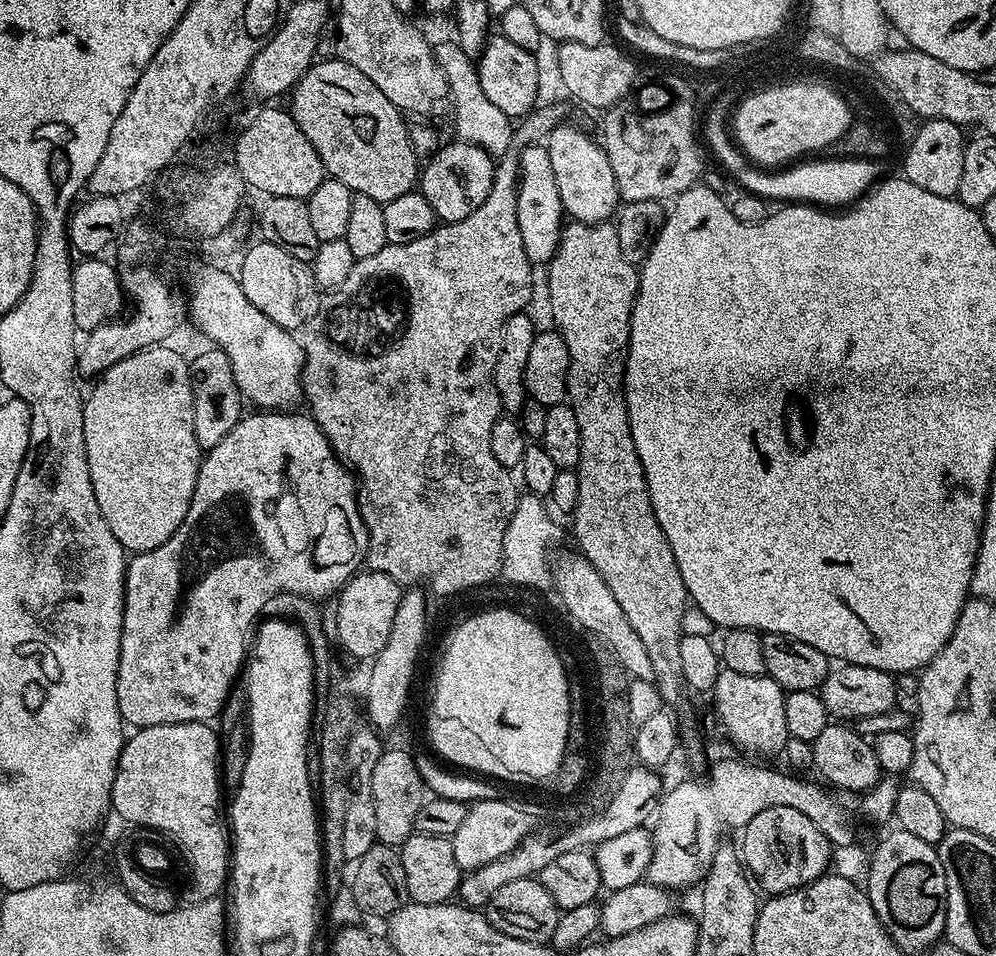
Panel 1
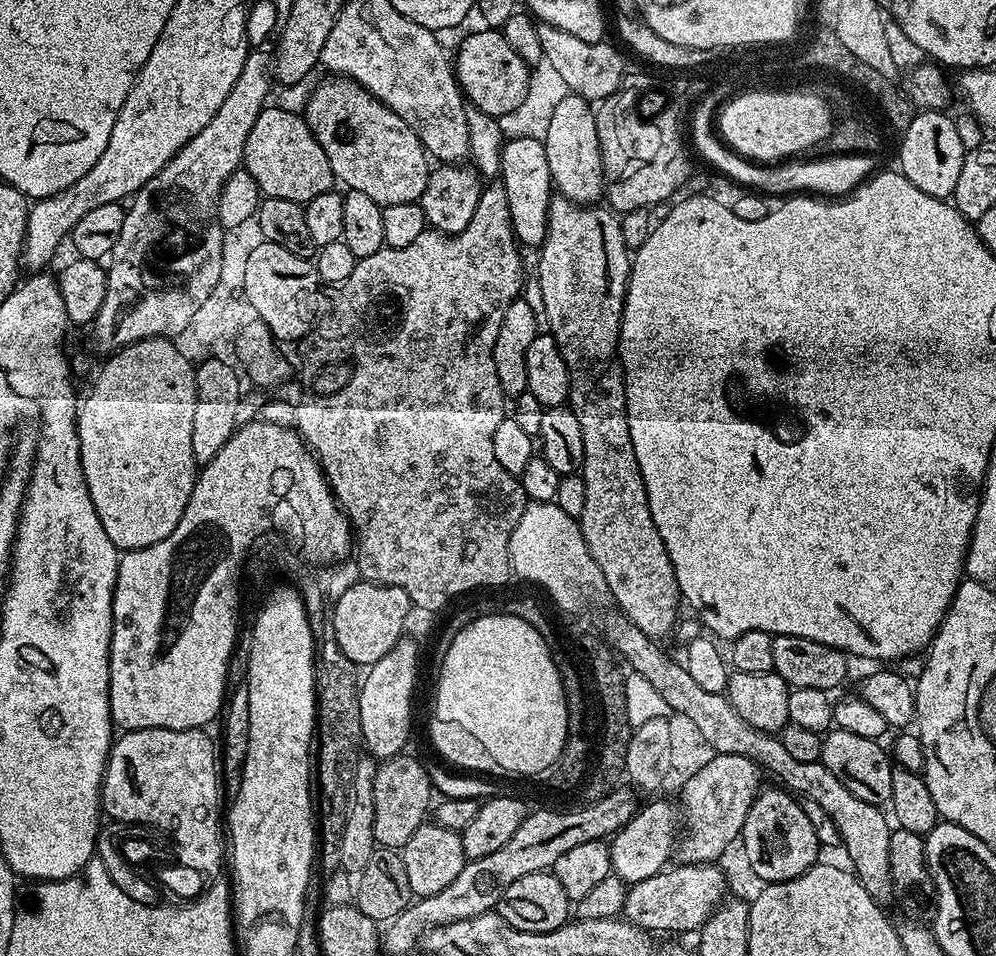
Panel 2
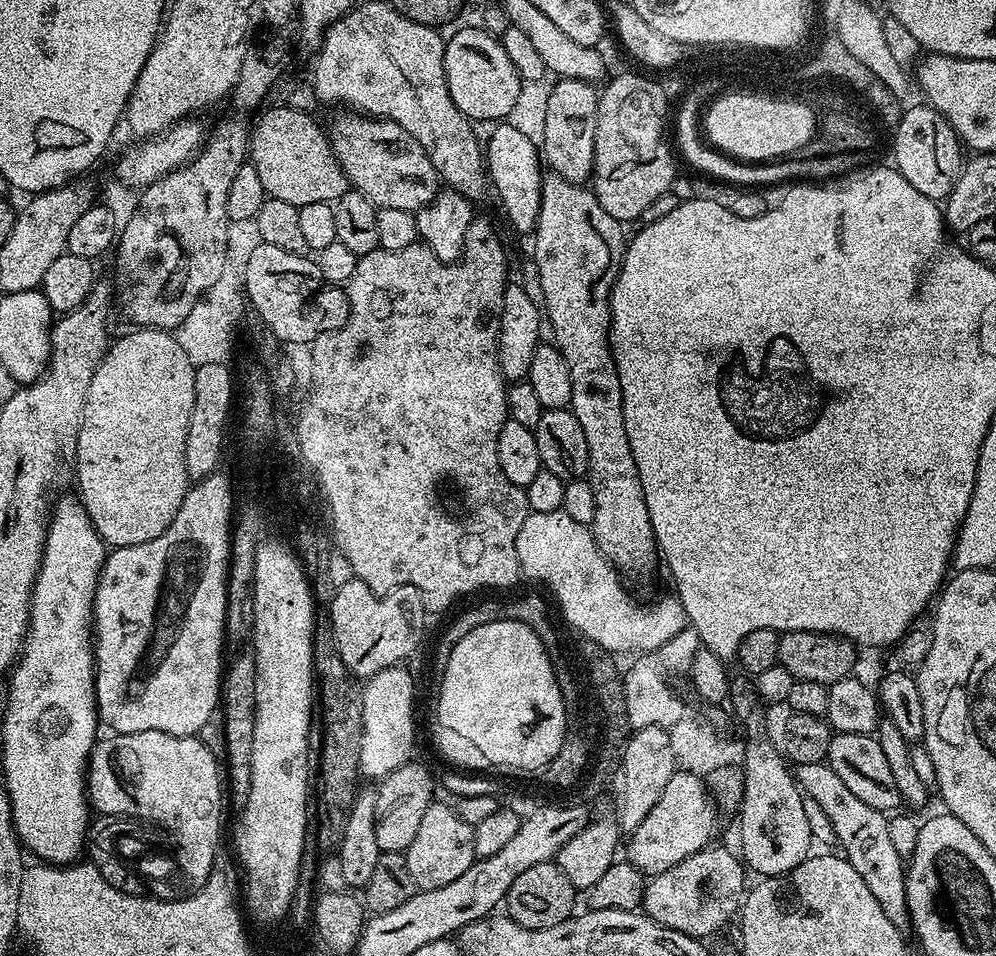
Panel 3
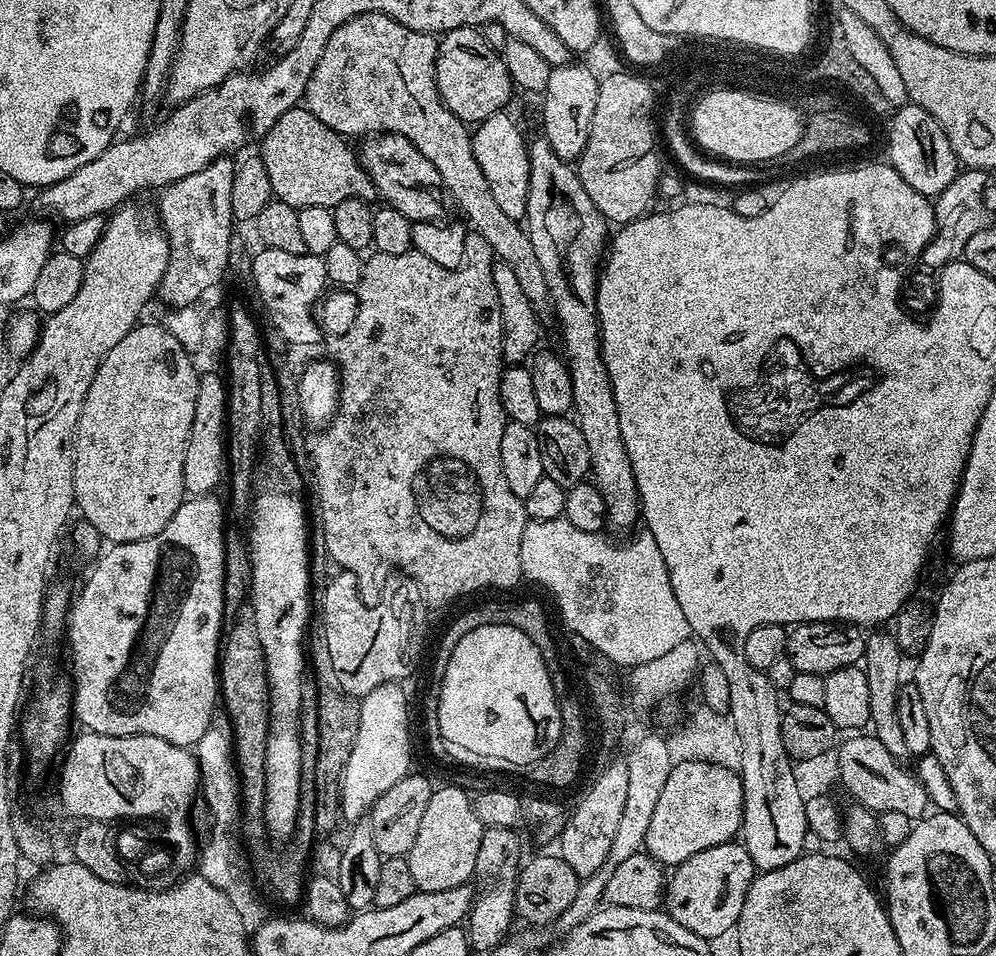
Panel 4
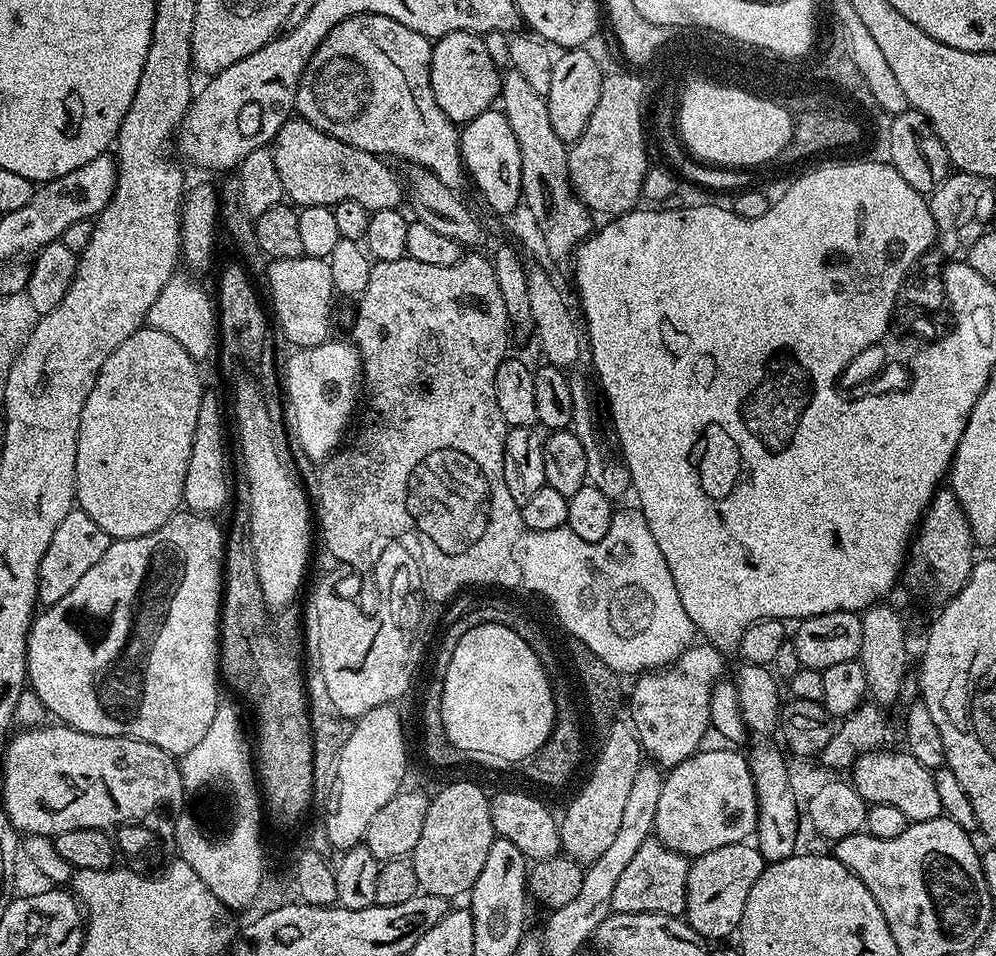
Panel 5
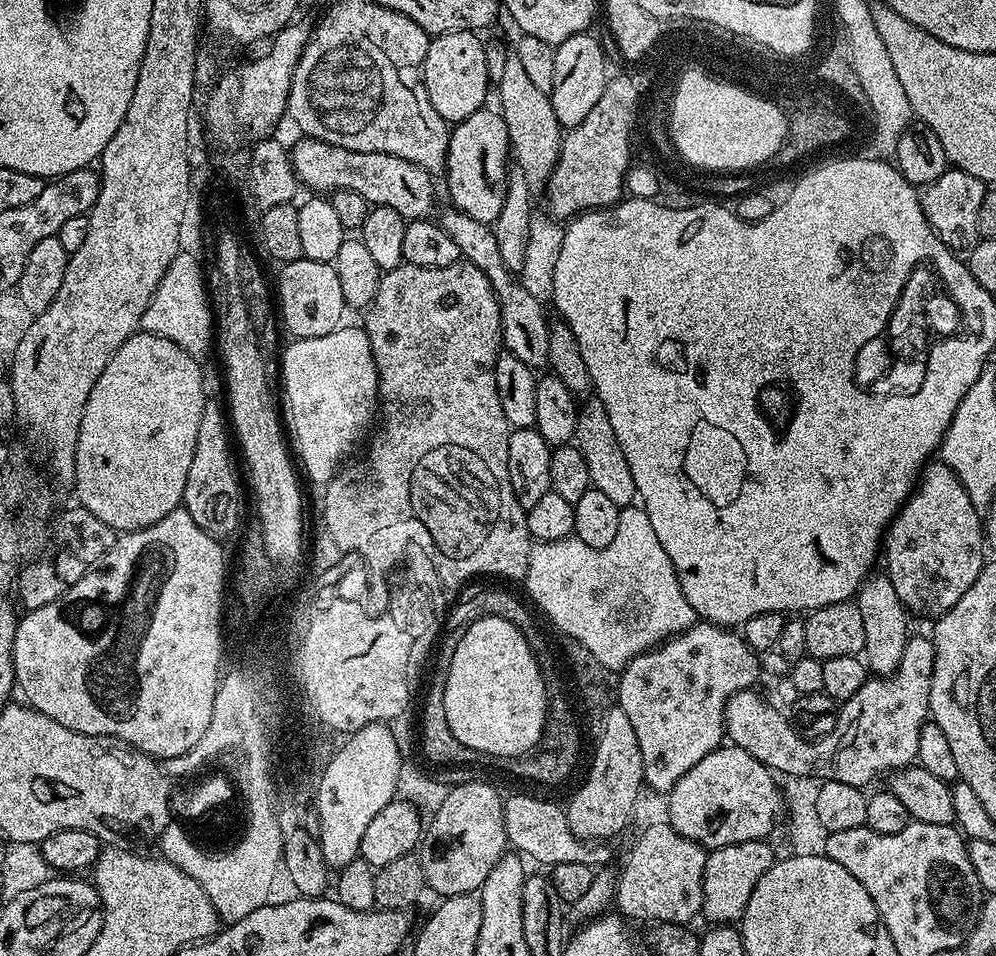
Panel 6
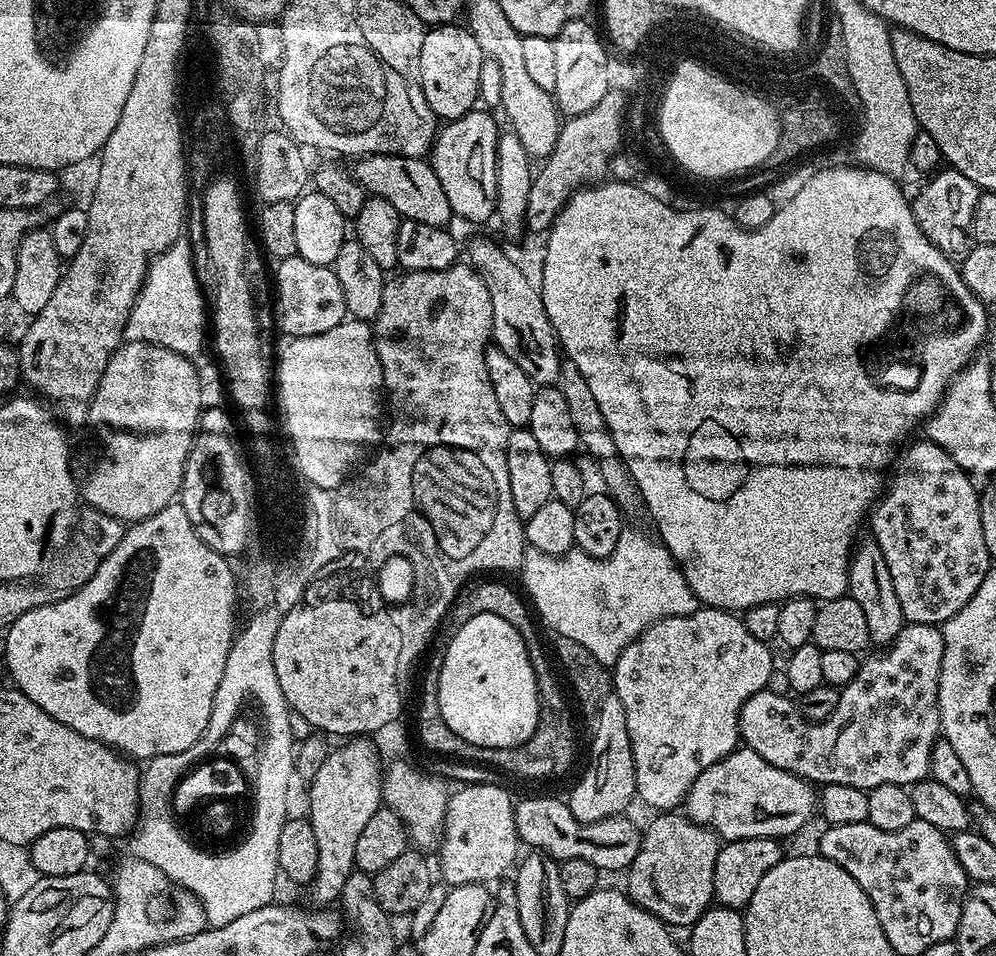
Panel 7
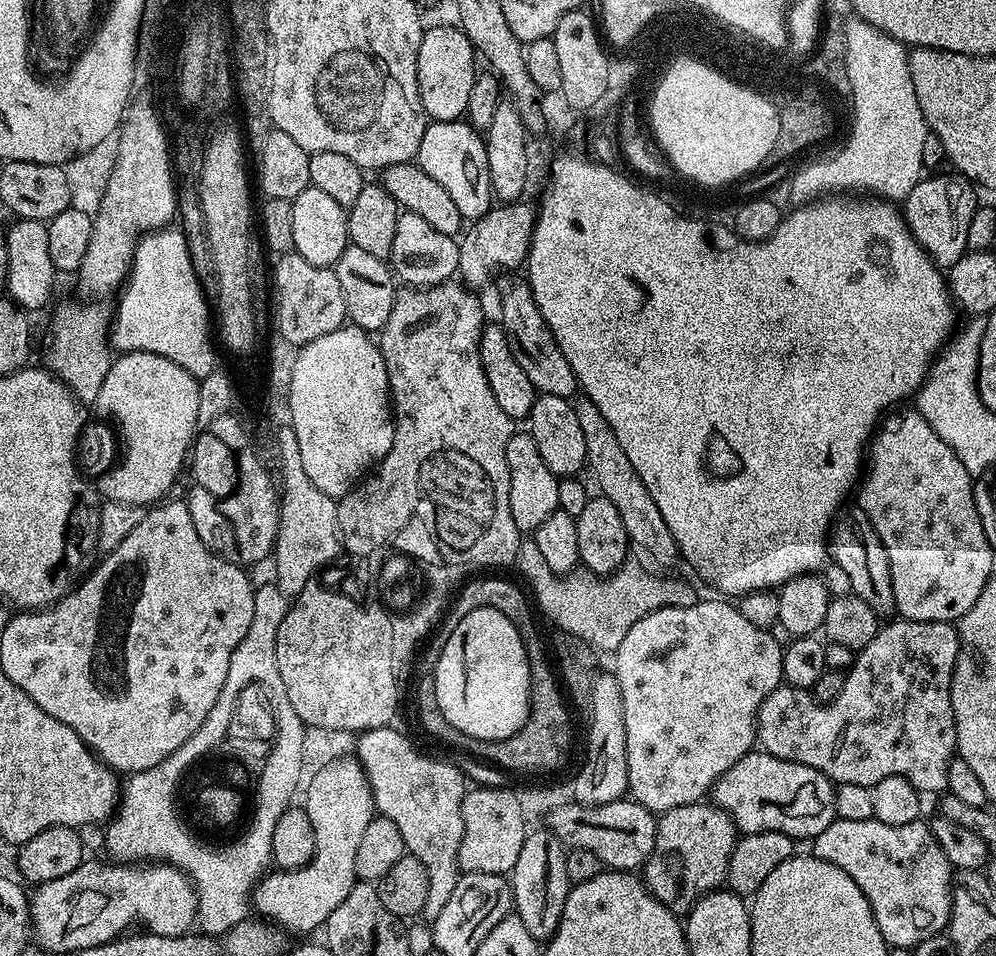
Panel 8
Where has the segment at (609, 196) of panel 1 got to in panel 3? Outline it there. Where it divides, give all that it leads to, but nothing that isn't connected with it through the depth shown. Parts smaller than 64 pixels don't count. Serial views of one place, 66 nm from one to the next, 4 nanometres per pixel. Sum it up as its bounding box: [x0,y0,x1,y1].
[542,79,597,185]

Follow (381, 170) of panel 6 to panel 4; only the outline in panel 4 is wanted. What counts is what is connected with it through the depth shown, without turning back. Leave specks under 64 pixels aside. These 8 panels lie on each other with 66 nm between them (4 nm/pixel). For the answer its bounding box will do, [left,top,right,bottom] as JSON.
[258,106,378,210]

